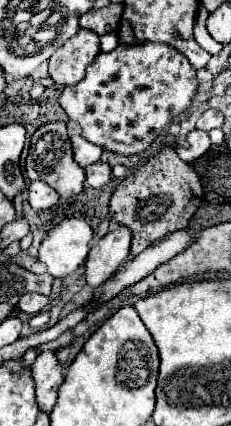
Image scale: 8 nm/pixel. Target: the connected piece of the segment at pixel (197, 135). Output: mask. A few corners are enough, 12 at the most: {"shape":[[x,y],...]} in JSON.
{"shape":[[192,130],[176,154],[191,163],[212,146],[204,130]]}

